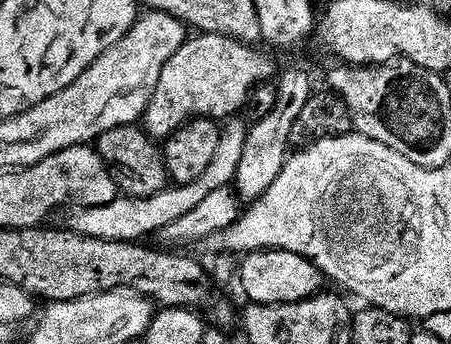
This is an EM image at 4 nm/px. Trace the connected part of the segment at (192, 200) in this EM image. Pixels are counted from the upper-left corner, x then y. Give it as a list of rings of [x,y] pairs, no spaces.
[[[239,117],[232,118],[226,124],[228,127],[222,128],[221,145],[217,145],[217,154],[213,157],[213,162],[209,164],[209,169],[205,169],[205,173],[201,173],[197,181],[184,187],[168,185],[164,191],[153,197],[141,197],[140,199],[117,197],[109,201],[109,205],[76,210],[75,216],[69,223],[70,230],[81,233],[85,237],[97,237],[105,241],[121,241],[122,243],[143,241],[146,240],[146,235],[158,236],[165,229],[165,225],[173,225],[173,221],[185,217],[185,213],[190,213],[200,201],[205,201],[209,193],[214,193],[215,190],[222,187],[231,187],[234,184],[249,130],[248,124],[243,124],[241,120],[242,118]]]

